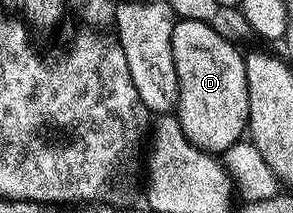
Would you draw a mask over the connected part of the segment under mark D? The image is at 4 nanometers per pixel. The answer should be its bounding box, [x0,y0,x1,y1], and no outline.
[172,19,248,153]

